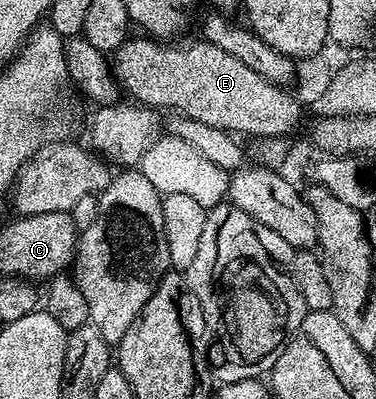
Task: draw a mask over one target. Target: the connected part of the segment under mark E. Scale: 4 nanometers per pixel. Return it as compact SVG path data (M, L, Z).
M130 37L125 41L122 46L114 53L114 76L116 82L119 84L119 90L129 95L129 100L135 101L137 104L143 105L147 108L171 109L173 112L180 112L184 116L193 118L194 121L200 121L203 125L210 125L218 129L229 132L237 133L241 131L244 135L256 135L255 137L288 137L288 134L295 129L300 123L300 103L292 95L287 95L283 86L266 81L258 73L254 73L254 69L250 69L246 65L242 65L242 61L238 61L238 57L230 57L230 53L226 53L226 49L218 49L218 45L207 41L199 41L200 43L180 43L177 47L171 47L171 42L157 41L152 37L143 37L144 39L136 39Z

